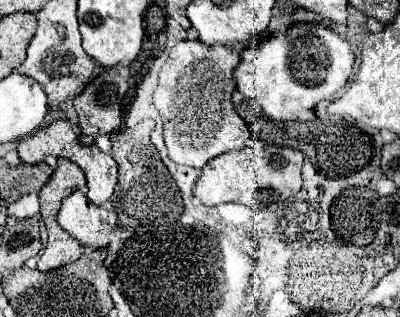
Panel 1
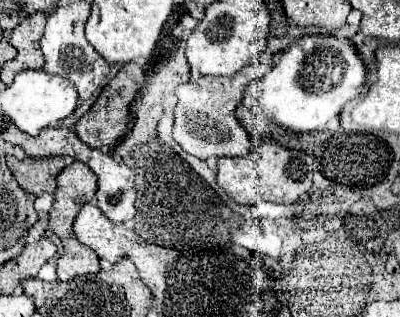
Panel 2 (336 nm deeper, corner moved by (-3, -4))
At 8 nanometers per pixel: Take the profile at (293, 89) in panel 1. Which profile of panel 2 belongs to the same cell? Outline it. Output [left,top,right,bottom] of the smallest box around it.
[247,36,365,132]

